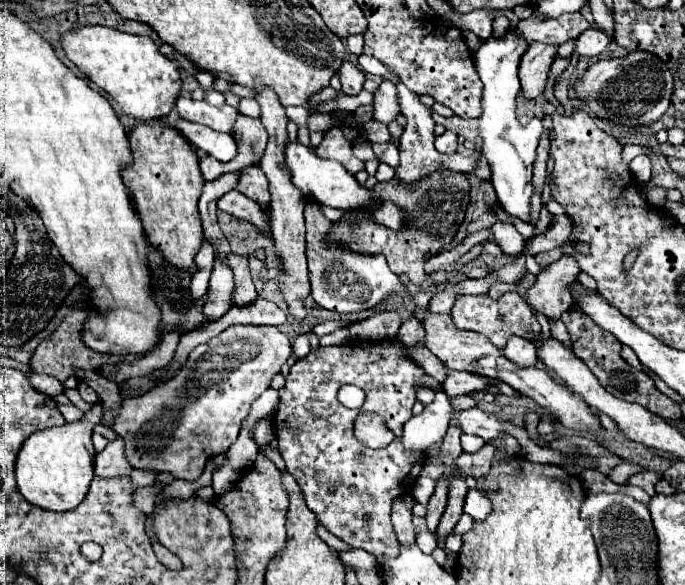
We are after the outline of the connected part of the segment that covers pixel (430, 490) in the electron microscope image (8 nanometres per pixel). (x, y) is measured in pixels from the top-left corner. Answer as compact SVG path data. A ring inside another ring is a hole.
M420 476L414 484L414 490L412 490L412 498L420 504L428 504L430 496L434 494L434 488L436 488L436 480L428 478L428 476Z

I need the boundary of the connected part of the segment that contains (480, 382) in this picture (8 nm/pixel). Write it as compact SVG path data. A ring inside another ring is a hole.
M446 368L446 380L442 384L444 392L450 398L468 394L474 390L484 390L488 386L490 386L490 382L486 382L484 378L474 378L472 372L460 372L460 370L452 370L452 368Z

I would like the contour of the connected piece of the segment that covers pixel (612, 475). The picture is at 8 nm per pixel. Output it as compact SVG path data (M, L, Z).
M620 464L620 466L614 466L608 470L608 478L614 482L614 484L628 484L628 478L636 474L636 472L642 471L643 468L636 466L636 464Z

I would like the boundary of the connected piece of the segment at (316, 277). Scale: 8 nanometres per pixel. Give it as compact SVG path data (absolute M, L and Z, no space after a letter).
M314 202L306 206L304 216L306 216L306 256L308 256L308 270L310 270L312 298L318 306L326 310L334 310L338 314L354 314L354 312L376 308L380 302L384 302L390 296L400 296L404 314L418 318L420 308L416 306L414 296L406 290L400 278L390 272L384 256L380 254L362 256L342 246L334 246L336 242L328 238L330 220L324 218L324 214L318 210Z

